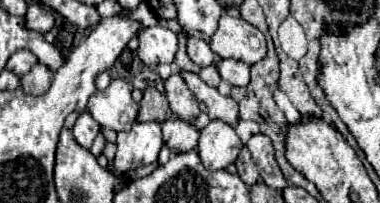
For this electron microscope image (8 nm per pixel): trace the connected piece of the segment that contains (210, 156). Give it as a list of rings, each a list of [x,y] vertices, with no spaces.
[[[211,120],[199,138],[199,156],[207,170],[223,170],[233,164],[243,148],[235,128],[223,120]]]

